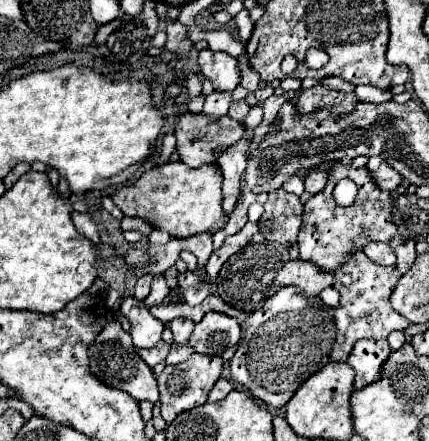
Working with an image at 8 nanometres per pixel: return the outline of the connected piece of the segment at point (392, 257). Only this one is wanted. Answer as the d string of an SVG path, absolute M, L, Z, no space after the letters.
M370 242L364 246L366 256L370 256L370 260L378 262L378 264L386 264L386 266L394 266L396 264L396 254L392 248L388 248L388 244L384 242Z

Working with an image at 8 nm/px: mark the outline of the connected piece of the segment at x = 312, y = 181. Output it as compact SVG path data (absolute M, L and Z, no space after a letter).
M314 170L310 174L304 176L304 186L306 186L306 194L316 194L320 190L324 190L326 186L326 172L320 172L320 170Z

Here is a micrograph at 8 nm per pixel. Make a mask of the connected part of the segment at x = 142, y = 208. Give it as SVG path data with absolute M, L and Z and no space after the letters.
M166 162L144 172L134 184L118 190L112 200L126 216L142 218L152 228L170 232L176 238L190 238L206 230L218 232L228 222L222 210L222 172L218 166L194 170L182 162Z

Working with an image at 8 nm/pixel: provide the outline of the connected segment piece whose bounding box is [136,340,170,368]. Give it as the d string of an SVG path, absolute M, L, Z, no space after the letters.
M162 340L160 344L156 344L156 346L150 348L150 350L136 350L136 352L140 354L140 358L146 360L146 364L148 364L150 368L154 368L158 362L164 362L164 360L166 360L168 350L170 350L170 346Z

